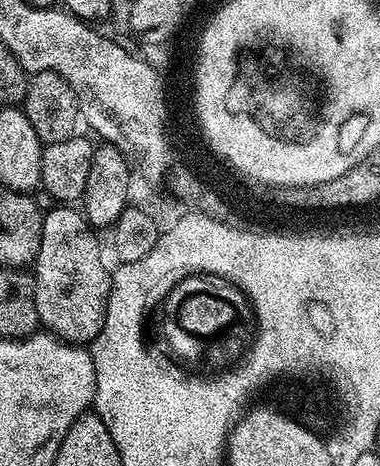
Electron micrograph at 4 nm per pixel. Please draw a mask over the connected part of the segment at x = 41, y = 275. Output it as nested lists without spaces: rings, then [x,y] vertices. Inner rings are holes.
[[[56,204],[43,215],[41,228],[41,248],[33,263],[35,279],[35,299],[37,300],[37,316],[40,323],[48,331],[76,344],[87,344],[101,332],[107,301],[111,295],[112,271],[107,270],[107,262],[103,259],[103,250],[99,247],[96,231],[83,216],[82,209],[71,204]]]

